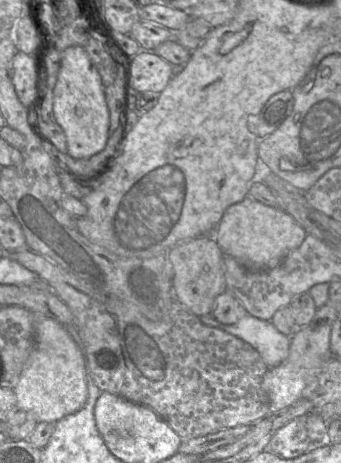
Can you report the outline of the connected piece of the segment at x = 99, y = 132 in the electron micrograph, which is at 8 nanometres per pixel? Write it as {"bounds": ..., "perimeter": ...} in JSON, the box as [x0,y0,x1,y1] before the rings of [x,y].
{"bounds":[53,46,111,159],"perimeter":[[[70,46],[62,53],[60,69],[53,91],[55,121],[63,129],[68,154],[76,159],[87,159],[104,151],[111,136],[110,113],[105,97],[105,87],[98,69],[83,47]]]}

